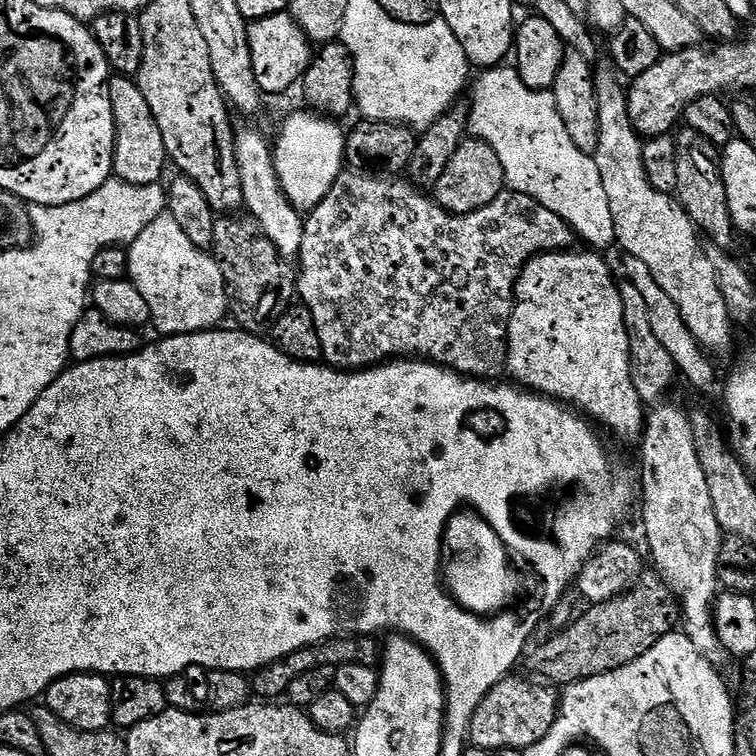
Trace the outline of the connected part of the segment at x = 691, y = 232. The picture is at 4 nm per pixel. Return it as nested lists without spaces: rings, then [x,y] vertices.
[[[615,71],[595,73],[596,78],[596,97],[598,98],[598,146],[595,150],[596,165],[598,166],[598,174],[602,174],[602,187],[606,189],[606,198],[610,202],[610,214],[614,214],[614,230],[616,231],[616,244],[624,247],[623,250],[627,255],[638,258],[643,264],[650,269],[650,274],[654,274],[654,279],[658,281],[658,286],[662,286],[662,290],[666,290],[666,294],[670,294],[670,298],[674,298],[674,303],[678,306],[678,310],[682,310],[682,319],[686,322],[686,326],[690,326],[690,334],[694,334],[697,342],[704,347],[709,353],[724,352],[732,344],[732,328],[734,329],[734,321],[730,310],[726,306],[726,298],[722,296],[722,290],[718,284],[718,274],[714,274],[714,266],[710,266],[710,258],[708,257],[705,245],[700,245],[702,241],[701,233],[698,231],[691,218],[686,214],[686,210],[680,205],[675,195],[659,192],[654,190],[654,186],[650,186],[648,175],[646,174],[646,166],[642,162],[642,150],[644,145],[642,137],[632,125],[632,110],[628,103],[628,94],[625,85],[622,83],[621,77]]]

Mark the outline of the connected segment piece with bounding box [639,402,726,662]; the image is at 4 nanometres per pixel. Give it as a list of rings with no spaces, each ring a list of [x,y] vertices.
[[[661,402],[647,413],[642,443],[639,445],[639,447],[641,446],[640,456],[644,459],[644,536],[648,539],[648,548],[652,551],[653,562],[656,563],[654,565],[655,571],[670,585],[676,594],[676,599],[680,601],[680,615],[682,617],[682,631],[684,635],[688,636],[690,642],[694,642],[694,646],[698,646],[698,650],[703,652],[709,660],[716,662],[719,661],[719,656],[722,656],[722,649],[720,647],[720,639],[716,633],[714,609],[718,593],[722,588],[720,583],[720,547],[724,544],[726,536],[718,526],[718,518],[714,518],[714,501],[710,499],[710,486],[706,486],[706,470],[702,470],[702,462],[698,462],[694,430],[691,429],[691,415],[687,411],[684,413],[678,405],[668,403]]]

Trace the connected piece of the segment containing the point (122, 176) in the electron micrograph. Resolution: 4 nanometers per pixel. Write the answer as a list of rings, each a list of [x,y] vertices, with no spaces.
[[[113,75],[109,79],[108,89],[110,106],[116,119],[116,149],[112,159],[115,179],[125,180],[134,186],[161,183],[165,179],[164,167],[169,167],[170,161],[166,142],[162,142],[162,130],[158,130],[158,122],[152,116],[150,102],[146,102],[142,90],[130,76]]]

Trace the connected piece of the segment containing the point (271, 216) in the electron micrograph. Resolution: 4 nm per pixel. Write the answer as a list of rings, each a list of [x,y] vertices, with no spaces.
[[[237,127],[235,133],[238,174],[242,178],[244,208],[247,215],[260,223],[266,238],[270,238],[270,242],[274,242],[274,246],[279,250],[281,256],[285,258],[299,257],[304,220],[298,209],[288,201],[278,182],[276,164],[272,161],[273,149],[270,147],[270,140],[267,140],[256,128]]]

